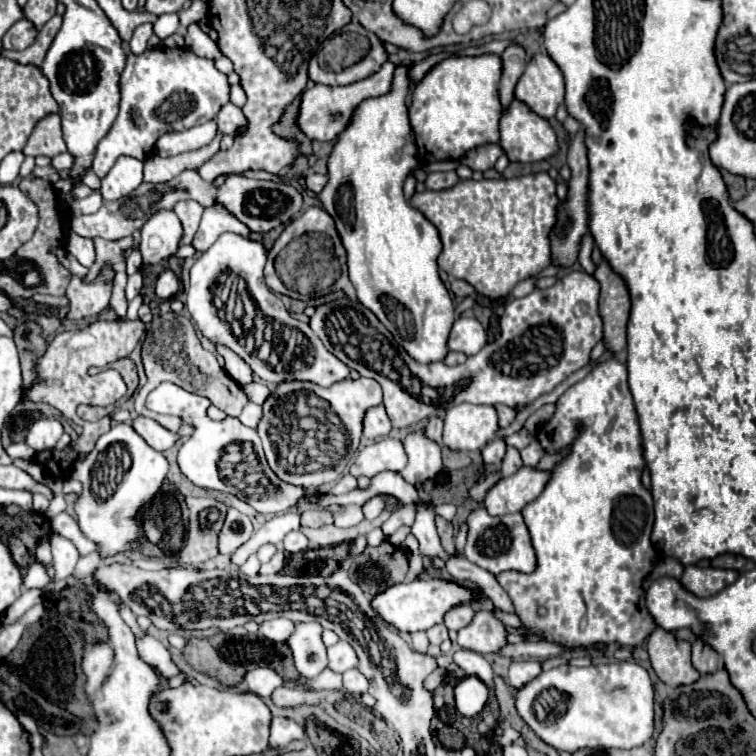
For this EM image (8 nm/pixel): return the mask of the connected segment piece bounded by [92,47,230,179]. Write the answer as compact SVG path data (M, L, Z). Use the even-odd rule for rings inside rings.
M158 47L158 49L146 49L142 55L130 53L126 69L120 77L120 91L122 91L120 113L118 113L112 129L108 131L106 139L100 141L100 145L94 153L94 161L92 161L92 169L96 171L96 175L100 179L110 171L110 167L116 163L116 159L120 155L130 155L134 159L144 161L152 155L152 147L160 135L164 135L168 131L184 131L194 125L206 123L216 117L216 113L220 111L220 107L224 103L230 101L230 97L228 97L230 85L228 85L226 75L220 73L210 59L202 59L202 57L194 55L190 49Z

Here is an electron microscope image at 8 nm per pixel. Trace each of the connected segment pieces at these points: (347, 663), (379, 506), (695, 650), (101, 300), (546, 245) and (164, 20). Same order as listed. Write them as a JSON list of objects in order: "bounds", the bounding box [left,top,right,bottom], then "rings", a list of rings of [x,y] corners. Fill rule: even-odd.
[{"bounds":[328,641,358,673],"rings":[[[338,641],[334,647],[328,647],[328,667],[336,673],[344,673],[358,665],[358,657],[354,649],[346,641]]]},{"bounds":[364,497,384,519],"rings":[[[374,497],[364,505],[364,515],[366,519],[376,519],[384,509],[384,499],[382,497]]]},{"bounds":[692,641,720,675],"rings":[[[700,641],[692,643],[692,665],[700,675],[712,675],[714,671],[718,671],[718,663],[720,657],[714,649],[710,649]]]},{"bounds":[66,265,116,319],"rings":[[[106,265],[102,267],[102,271],[98,273],[94,281],[72,277],[66,289],[66,297],[70,299],[68,319],[86,319],[86,317],[94,317],[100,311],[108,309],[114,275],[116,275],[114,269]]]},{"bounds":[410,168,560,299],"rings":[[[551,168],[548,173],[524,175],[516,179],[482,179],[482,181],[460,181],[456,187],[446,191],[414,193],[410,205],[416,207],[428,221],[436,225],[442,239],[442,255],[438,257],[438,267],[450,277],[470,283],[478,293],[488,299],[508,297],[514,285],[524,279],[540,275],[550,265],[550,227],[554,227],[554,207],[560,199],[556,197],[556,183],[559,172]]]},{"bounds":[154,13,180,41],"rings":[[[177,13],[163,14],[154,21],[154,34],[164,41],[170,35],[174,35],[178,27],[180,27],[180,19]]]}]

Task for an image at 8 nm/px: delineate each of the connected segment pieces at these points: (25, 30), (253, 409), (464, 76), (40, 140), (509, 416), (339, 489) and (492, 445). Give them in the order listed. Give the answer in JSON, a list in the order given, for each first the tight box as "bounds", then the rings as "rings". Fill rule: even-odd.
[{"bounds":[4,19,38,51],"rings":[[[20,19],[18,23],[14,23],[14,27],[10,27],[10,33],[4,35],[4,49],[22,51],[30,47],[36,37],[38,29],[34,27],[34,23],[30,23],[28,19]]]},{"bounds":[239,402,262,428],"rings":[[[249,402],[243,409],[239,419],[247,427],[256,428],[262,417],[262,408],[253,402]]]},{"bounds":[408,55,502,164],"rings":[[[500,55],[448,57],[414,85],[408,115],[420,162],[429,164],[444,159],[462,159],[470,149],[498,143],[498,119],[502,117],[498,99],[500,77]]]},{"bounds":[22,113,66,157],"rings":[[[56,113],[44,117],[34,127],[34,133],[30,135],[26,147],[22,149],[22,153],[24,155],[30,155],[30,157],[38,157],[38,155],[54,157],[54,155],[64,153],[64,151],[66,151],[66,143],[62,139],[60,117]]]},{"bounds":[496,405,516,429],"rings":[[[496,405],[496,411],[498,411],[498,423],[502,429],[508,427],[516,417],[516,411],[512,407],[506,407],[506,405]]]},{"bounds":[334,474,357,494],"rings":[[[350,474],[345,475],[334,487],[336,494],[347,493],[357,487],[357,479]]]},{"bounds":[482,439,506,465],"rings":[[[492,439],[484,449],[482,449],[482,459],[486,465],[500,465],[502,457],[506,453],[506,443],[502,439]]]}]

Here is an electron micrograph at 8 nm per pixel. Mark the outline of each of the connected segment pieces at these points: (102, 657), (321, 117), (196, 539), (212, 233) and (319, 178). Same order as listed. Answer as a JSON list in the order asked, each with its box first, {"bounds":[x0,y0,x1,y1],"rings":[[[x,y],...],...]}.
[{"bounds":[82,643,112,699],"rings":[[[96,643],[96,645],[86,647],[84,657],[82,657],[82,671],[86,675],[84,691],[86,691],[88,699],[104,683],[104,679],[110,671],[110,665],[112,665],[112,649],[108,643]]]},{"bounds":[298,61,398,141],"rings":[[[386,61],[378,73],[374,73],[362,81],[344,85],[344,87],[312,85],[310,89],[306,89],[302,93],[302,107],[300,107],[300,117],[298,117],[300,129],[314,141],[336,141],[338,135],[346,129],[346,123],[350,123],[350,115],[354,115],[354,107],[358,107],[358,103],[362,103],[370,97],[390,93],[396,67],[398,67],[396,63]]]},{"bounds":[178,497,226,567],"rings":[[[186,497],[186,505],[190,509],[190,529],[178,559],[198,567],[218,553],[216,539],[226,517],[226,505],[202,497]]]},{"bounds":[192,203,252,253],"rings":[[[214,203],[204,209],[192,247],[196,249],[196,253],[202,253],[210,249],[222,233],[236,233],[236,235],[246,235],[246,237],[252,235],[252,231],[242,221],[234,219],[234,215],[226,211],[226,207],[218,207],[218,203]]]},{"bounds":[306,173,326,193],"rings":[[[312,173],[312,175],[308,175],[306,177],[306,185],[308,185],[308,189],[310,191],[314,191],[314,193],[320,193],[322,191],[322,187],[326,187],[326,175],[318,175],[318,173]]]}]

